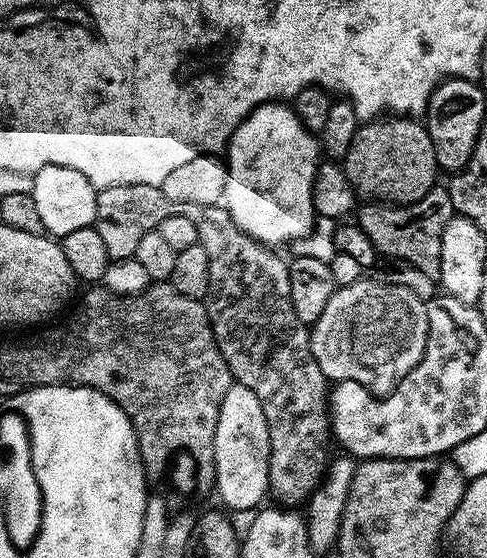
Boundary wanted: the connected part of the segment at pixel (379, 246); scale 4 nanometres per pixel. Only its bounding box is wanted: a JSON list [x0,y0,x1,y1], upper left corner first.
[355,187,455,279]

